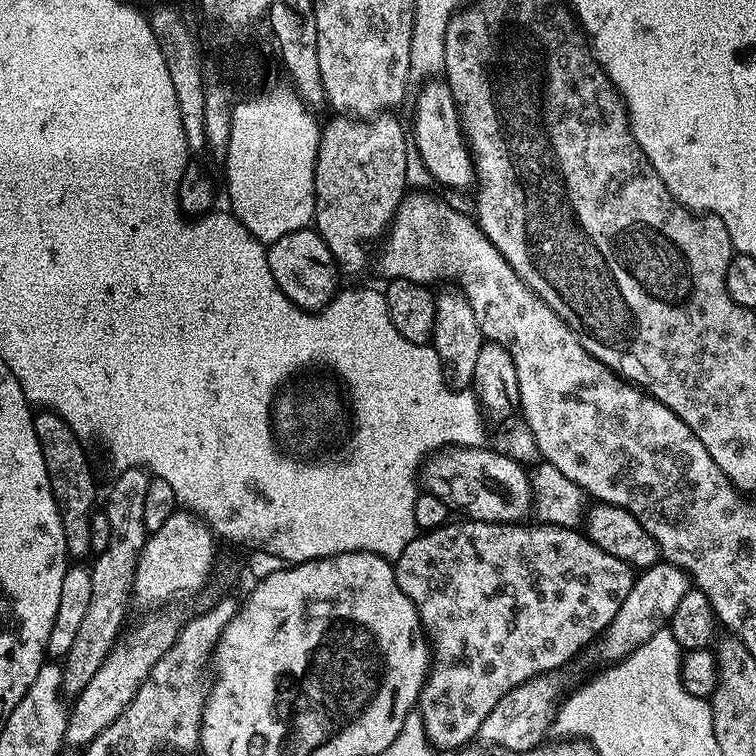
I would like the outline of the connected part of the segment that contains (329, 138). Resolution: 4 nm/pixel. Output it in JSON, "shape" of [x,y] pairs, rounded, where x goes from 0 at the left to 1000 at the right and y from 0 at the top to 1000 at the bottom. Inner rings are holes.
{"shape":[[[497,151],[485,161],[474,161],[479,164],[470,164],[466,159],[458,159],[466,156],[444,157],[450,159],[439,159],[435,164],[430,163],[423,177],[423,192],[421,193],[421,204],[418,205],[418,283],[415,287],[415,302],[417,306],[422,307],[423,313],[431,320],[431,325],[439,333],[439,339],[444,344],[446,351],[448,351],[454,358],[456,354],[460,360],[471,360],[481,349],[481,317],[487,316],[489,312],[500,311],[503,306],[504,311],[504,308],[517,298],[519,287],[524,283],[524,274],[529,271],[529,266],[533,265],[537,258],[537,250],[541,247],[538,243],[540,201],[542,206],[542,190],[537,184],[536,165],[533,169],[533,167],[519,155],[519,151]]]}

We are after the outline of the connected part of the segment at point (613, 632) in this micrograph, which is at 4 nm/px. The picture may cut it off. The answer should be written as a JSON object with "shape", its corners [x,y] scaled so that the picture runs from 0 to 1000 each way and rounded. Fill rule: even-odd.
{"shape":[[[869,743],[851,753],[837,766],[833,786],[828,786],[828,796],[817,802],[817,812],[812,812],[807,828],[802,828],[787,848],[786,858],[788,857],[790,865],[804,873],[799,876],[813,876],[825,873],[839,860],[844,860],[844,854],[849,854],[854,844],[870,839],[870,833],[880,831],[888,821],[892,806],[911,776],[910,758],[890,746]]]}

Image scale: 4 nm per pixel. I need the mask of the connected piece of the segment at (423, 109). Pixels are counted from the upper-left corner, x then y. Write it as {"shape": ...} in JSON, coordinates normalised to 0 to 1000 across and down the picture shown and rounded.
{"shape":[[[578,103],[556,122],[550,132],[550,155],[542,164],[542,180],[548,187],[548,201],[556,205],[561,222],[582,243],[593,249],[614,249],[627,238],[627,218],[619,188],[614,183],[614,171],[603,144],[595,114],[586,104]]]}

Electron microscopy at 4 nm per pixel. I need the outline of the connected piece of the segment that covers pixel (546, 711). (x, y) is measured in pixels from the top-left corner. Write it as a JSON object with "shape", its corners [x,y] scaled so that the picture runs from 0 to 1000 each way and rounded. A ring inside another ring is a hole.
{"shape":[[[721,892],[708,894],[705,899],[690,902],[675,913],[659,927],[659,934],[648,939],[643,955],[638,955],[632,974],[636,980],[657,984],[665,989],[673,989],[688,996],[690,992],[713,989],[721,983],[725,962],[731,962],[733,948],[738,942],[741,921],[739,893]],[[741,921],[741,922],[739,922]],[[737,925],[737,926],[735,926]]]}

